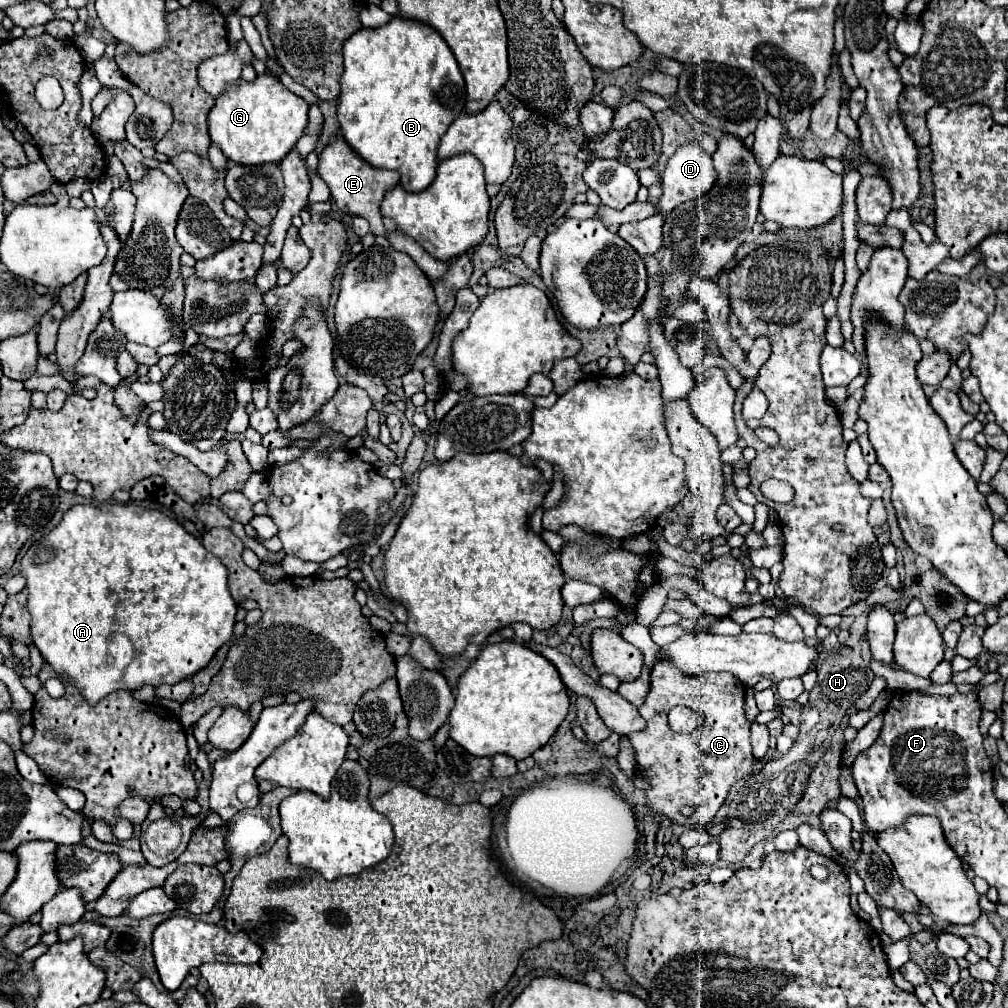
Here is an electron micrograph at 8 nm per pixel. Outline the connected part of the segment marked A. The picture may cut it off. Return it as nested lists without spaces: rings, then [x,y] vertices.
[[[134,502],[103,504],[103,506],[77,504],[65,512],[57,528],[53,528],[47,536],[43,536],[25,552],[21,566],[23,566],[21,574],[25,578],[27,588],[27,610],[31,614],[33,644],[39,648],[43,660],[51,664],[59,676],[67,676],[67,680],[73,686],[77,686],[77,690],[85,696],[89,704],[97,704],[101,698],[105,698],[115,690],[137,690],[145,684],[161,686],[185,680],[187,676],[193,676],[201,668],[205,668],[209,660],[215,656],[215,652],[233,636],[237,604],[227,588],[227,568],[217,556],[209,554],[195,536],[185,532],[185,528],[179,522],[165,516],[161,510],[147,510],[146,507]]]

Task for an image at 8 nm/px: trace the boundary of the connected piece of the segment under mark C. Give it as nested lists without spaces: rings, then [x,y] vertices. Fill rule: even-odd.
[[[659,660],[651,670],[651,688],[645,698],[645,704],[639,708],[641,716],[647,720],[645,732],[629,734],[631,746],[635,750],[637,760],[637,774],[649,782],[649,788],[645,790],[645,806],[657,814],[667,816],[671,822],[681,826],[709,826],[717,814],[717,810],[723,806],[729,788],[739,780],[751,774],[753,770],[753,752],[749,744],[749,728],[751,722],[743,710],[745,702],[745,686],[739,680],[733,680],[727,672],[715,672],[709,676],[681,676],[673,664],[665,664]],[[673,706],[687,706],[695,710],[703,722],[689,734],[677,734],[667,724],[667,712]],[[681,806],[691,806],[695,814],[691,818],[683,818],[679,814]]]

